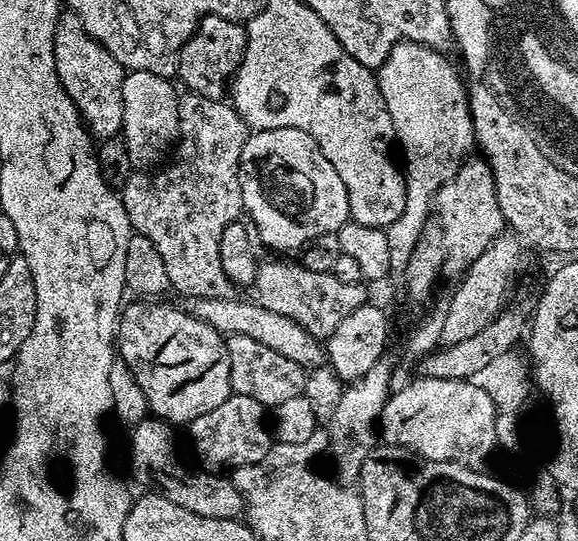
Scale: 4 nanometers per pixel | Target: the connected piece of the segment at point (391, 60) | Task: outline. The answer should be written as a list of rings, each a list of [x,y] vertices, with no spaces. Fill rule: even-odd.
[[[402,42],[393,47],[382,68],[376,69],[375,72],[379,90],[383,94],[383,102],[387,102],[387,114],[391,114],[396,143],[398,145],[401,143],[401,152],[405,155],[405,164],[403,160],[405,212],[399,214],[395,223],[384,229],[387,246],[390,247],[390,266],[393,270],[404,270],[409,265],[417,239],[421,237],[421,231],[429,221],[437,191],[455,179],[466,159],[465,151],[469,147],[472,149],[475,144],[466,81],[461,81],[457,77],[456,70],[441,56],[444,55],[440,51],[427,48],[423,44]]]

